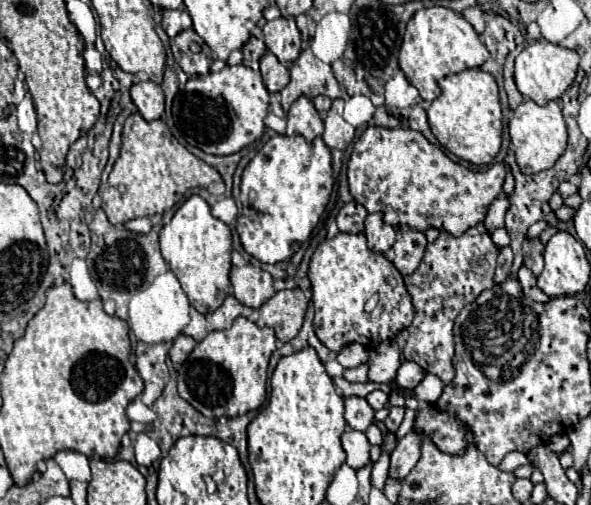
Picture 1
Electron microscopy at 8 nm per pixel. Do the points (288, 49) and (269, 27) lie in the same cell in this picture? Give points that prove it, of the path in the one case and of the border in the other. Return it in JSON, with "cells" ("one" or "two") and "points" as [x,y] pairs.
{"cells":"one","points":[[288,52],[281,55]]}

